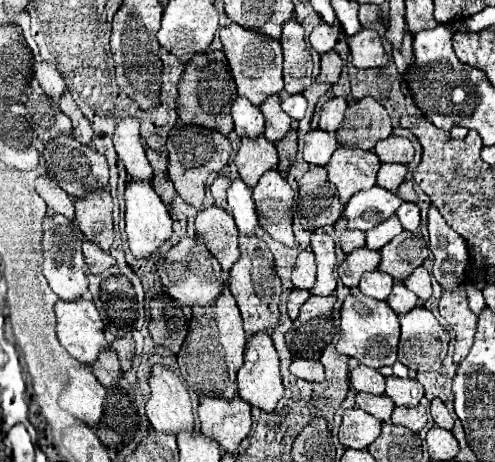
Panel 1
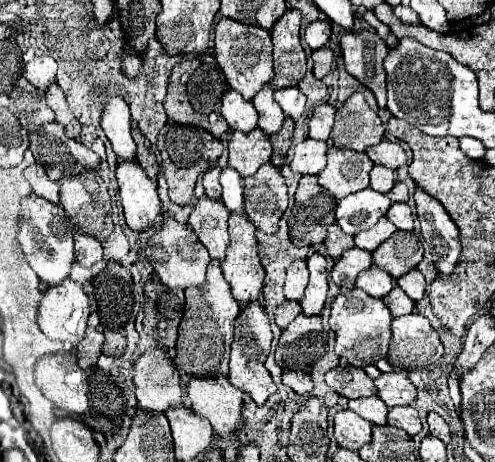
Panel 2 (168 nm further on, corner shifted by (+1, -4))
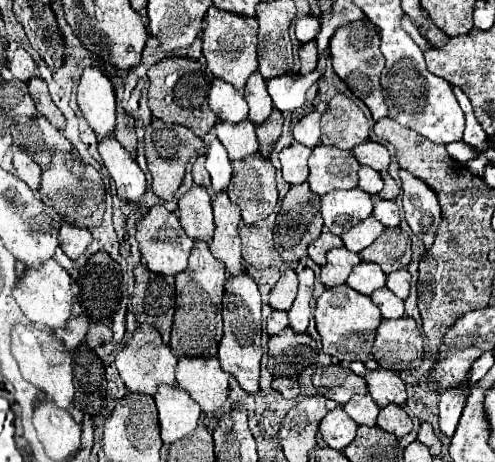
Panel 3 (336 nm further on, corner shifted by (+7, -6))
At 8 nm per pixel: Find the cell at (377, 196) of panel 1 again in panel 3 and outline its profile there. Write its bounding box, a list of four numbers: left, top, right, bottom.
[321,188,373,234]

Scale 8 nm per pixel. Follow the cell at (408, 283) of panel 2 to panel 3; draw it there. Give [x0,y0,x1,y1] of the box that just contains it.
[387,270,411,300]

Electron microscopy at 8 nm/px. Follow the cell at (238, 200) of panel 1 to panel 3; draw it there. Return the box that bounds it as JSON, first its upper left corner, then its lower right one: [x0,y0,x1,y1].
[205,138,231,192]

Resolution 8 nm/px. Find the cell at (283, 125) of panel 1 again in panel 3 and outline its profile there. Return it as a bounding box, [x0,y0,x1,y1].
[245,72,273,124]

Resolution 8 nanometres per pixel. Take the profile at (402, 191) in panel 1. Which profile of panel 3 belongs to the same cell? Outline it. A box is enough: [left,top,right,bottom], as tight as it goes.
[379,172,401,200]

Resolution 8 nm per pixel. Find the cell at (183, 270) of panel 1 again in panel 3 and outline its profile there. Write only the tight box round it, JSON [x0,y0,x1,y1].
[137,204,193,276]

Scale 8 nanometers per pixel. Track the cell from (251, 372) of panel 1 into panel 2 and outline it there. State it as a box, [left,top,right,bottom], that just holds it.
[229,304,277,406]

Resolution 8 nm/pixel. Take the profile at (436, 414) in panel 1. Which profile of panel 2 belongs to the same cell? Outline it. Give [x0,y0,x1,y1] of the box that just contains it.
[427,412,451,444]

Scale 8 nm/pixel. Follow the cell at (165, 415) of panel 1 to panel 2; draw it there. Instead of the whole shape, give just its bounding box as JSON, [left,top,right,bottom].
[135,348,181,412]

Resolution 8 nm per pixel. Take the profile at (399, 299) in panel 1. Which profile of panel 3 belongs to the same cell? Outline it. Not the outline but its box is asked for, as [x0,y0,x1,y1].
[371,288,403,318]

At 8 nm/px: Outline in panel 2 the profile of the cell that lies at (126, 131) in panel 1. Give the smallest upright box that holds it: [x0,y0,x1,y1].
[101,96,137,162]

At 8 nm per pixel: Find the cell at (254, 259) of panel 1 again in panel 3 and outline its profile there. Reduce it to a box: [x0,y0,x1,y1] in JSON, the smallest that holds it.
[211,192,241,274]

